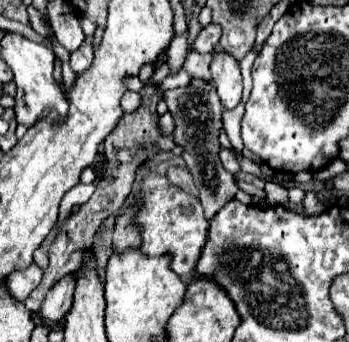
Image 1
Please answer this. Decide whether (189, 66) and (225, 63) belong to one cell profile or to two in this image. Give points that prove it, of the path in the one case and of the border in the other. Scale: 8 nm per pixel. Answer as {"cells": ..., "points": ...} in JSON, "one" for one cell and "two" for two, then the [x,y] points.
{"cells":"two","points":[[212,54],[213,59],[211,65],[209,66],[210,77],[212,78],[212,85]]}

